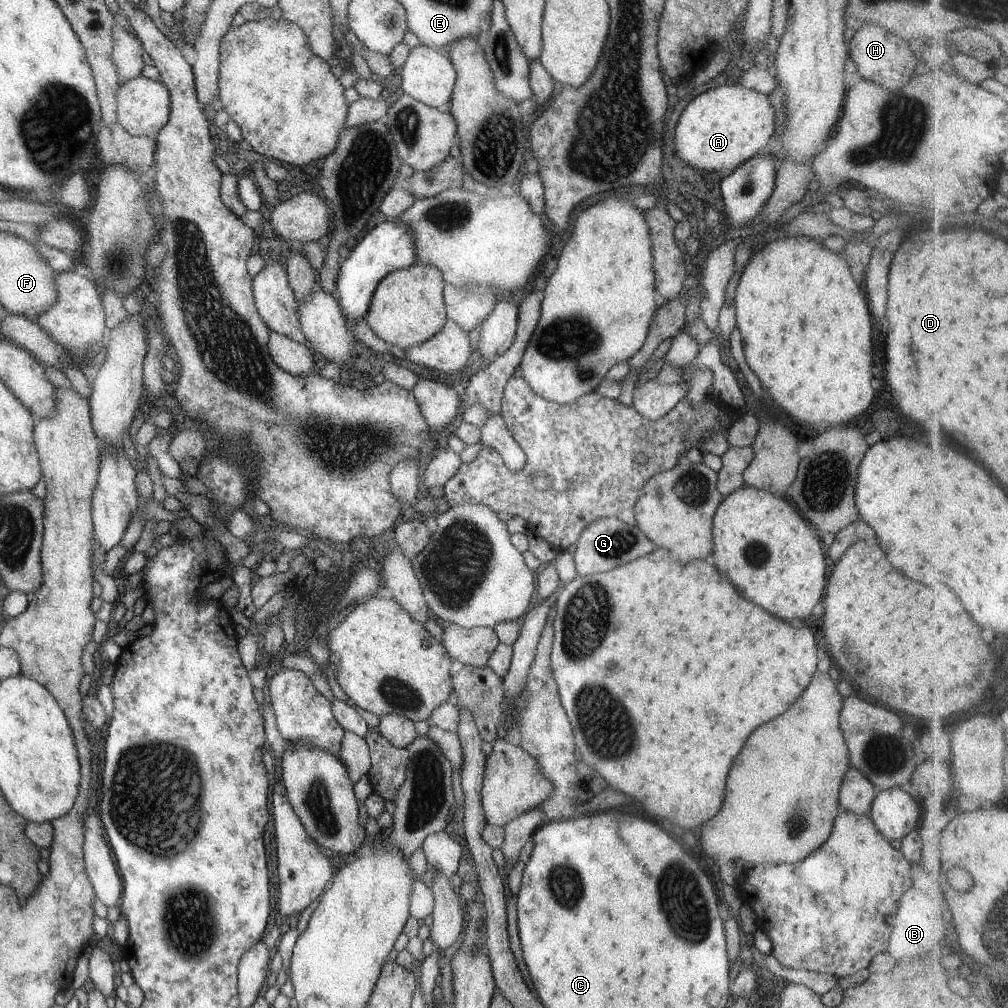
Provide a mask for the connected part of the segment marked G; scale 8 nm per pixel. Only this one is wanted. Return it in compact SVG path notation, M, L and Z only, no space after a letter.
M613 517L593 520L581 530L574 543L575 551L571 554L571 558L573 558L575 572L579 576L605 572L605 570L621 566L625 562L631 562L637 556L649 554L655 548L653 542L649 542L645 535L638 530L637 525L628 525Z

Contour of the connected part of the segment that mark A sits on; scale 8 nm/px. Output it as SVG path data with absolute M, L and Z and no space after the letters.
M739 84L722 85L701 92L683 108L675 128L675 150L691 168L723 174L762 152L774 131L775 110L767 95Z

